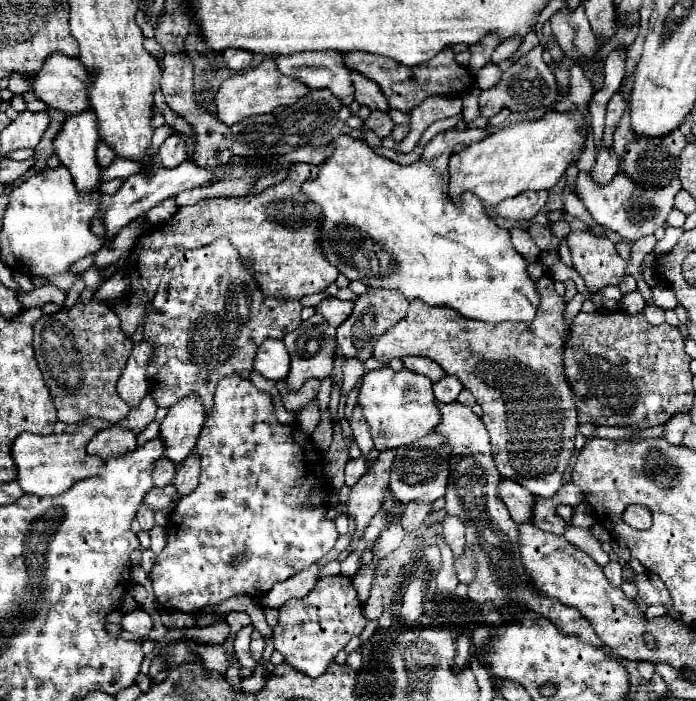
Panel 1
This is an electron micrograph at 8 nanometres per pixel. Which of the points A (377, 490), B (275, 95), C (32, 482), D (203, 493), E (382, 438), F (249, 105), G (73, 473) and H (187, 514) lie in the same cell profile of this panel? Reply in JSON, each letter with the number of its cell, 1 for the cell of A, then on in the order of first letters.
{"A":1,"B":2,"C":3,"D":4,"E":5,"F":2,"G":3,"H":4}

